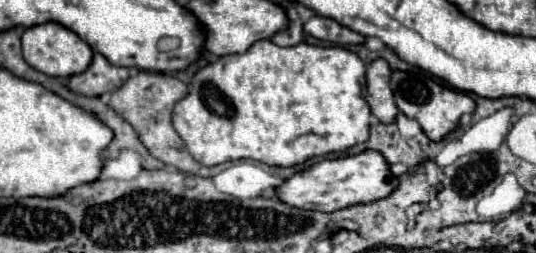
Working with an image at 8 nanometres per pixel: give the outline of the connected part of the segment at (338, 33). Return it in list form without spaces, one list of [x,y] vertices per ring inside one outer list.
[[[314,16],[304,24],[304,32],[318,38],[318,40],[326,40],[332,44],[364,44],[364,36],[352,32],[350,28],[338,24],[332,18],[322,18],[322,16]]]

